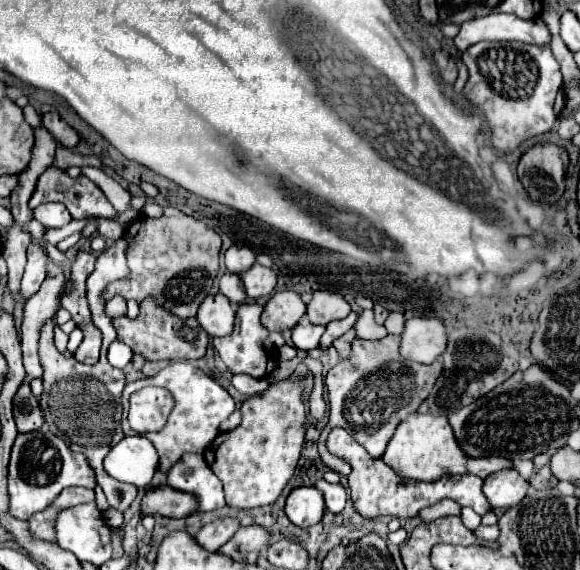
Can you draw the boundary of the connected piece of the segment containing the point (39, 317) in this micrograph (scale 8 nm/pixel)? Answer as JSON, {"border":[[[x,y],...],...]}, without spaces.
{"border":[[[49,264],[49,274],[41,286],[41,290],[25,302],[25,320],[21,326],[21,348],[23,348],[23,366],[29,378],[39,378],[43,374],[37,342],[39,328],[47,318],[53,318],[59,306],[57,294],[65,282],[63,270],[55,264]]]}

